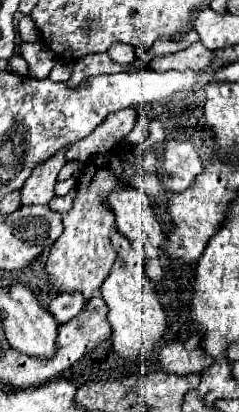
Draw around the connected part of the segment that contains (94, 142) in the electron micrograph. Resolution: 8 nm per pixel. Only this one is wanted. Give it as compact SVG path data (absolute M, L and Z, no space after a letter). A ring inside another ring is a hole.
M122 108L118 112L112 112L90 136L78 140L66 150L66 160L86 162L90 160L90 156L96 156L98 152L106 152L106 148L118 146L118 140L128 136L134 124L136 124L134 108Z

